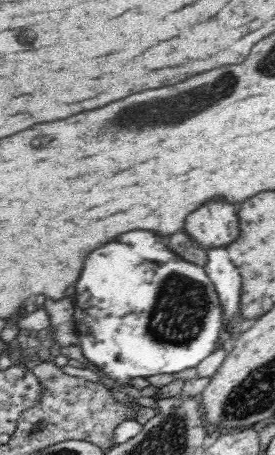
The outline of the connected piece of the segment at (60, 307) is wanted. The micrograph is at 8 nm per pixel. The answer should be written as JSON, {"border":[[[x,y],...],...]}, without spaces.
{"border":[[[65,296],[60,300],[46,298],[43,313],[49,316],[49,324],[54,331],[54,339],[61,346],[79,344],[74,322],[73,297]]]}

